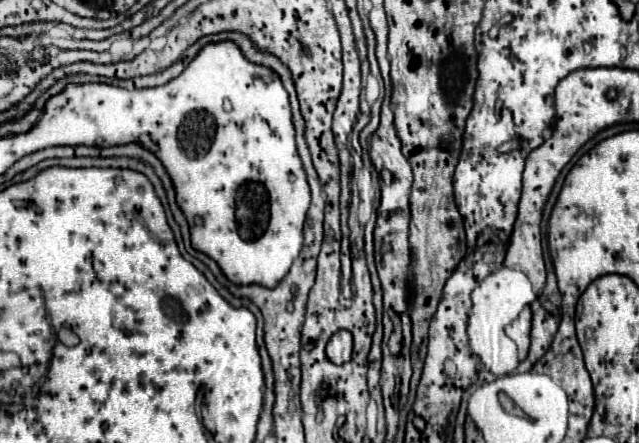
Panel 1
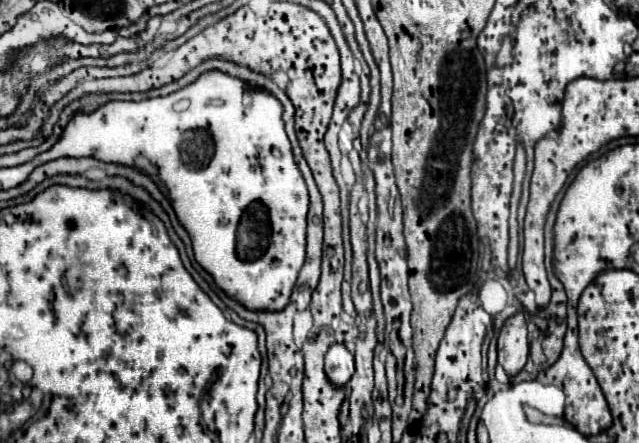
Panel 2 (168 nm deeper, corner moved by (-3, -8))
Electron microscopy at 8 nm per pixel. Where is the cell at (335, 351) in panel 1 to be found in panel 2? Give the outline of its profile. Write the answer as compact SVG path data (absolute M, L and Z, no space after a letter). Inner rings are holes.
M340 343L332 345L326 353L326 377L332 381L332 385L340 387L346 385L354 373L354 355Z

